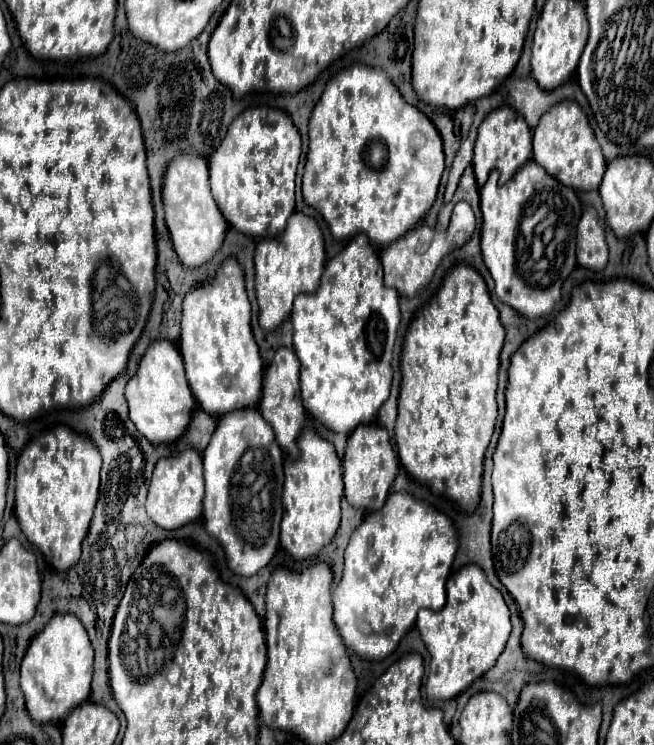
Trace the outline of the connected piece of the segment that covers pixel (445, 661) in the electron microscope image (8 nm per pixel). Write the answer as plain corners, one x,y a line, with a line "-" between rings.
468,564
460,568
456,574
450,576
446,582
446,604
442,610
420,610
416,626
420,630
420,636
430,652
430,670
428,670
428,680
426,680
426,696
430,700
450,700
456,698
462,690
466,690
476,678
480,678
484,672
488,672
498,656
502,654
506,640
510,636
512,624
510,624
510,612
508,606
500,594
488,580
482,568
476,564

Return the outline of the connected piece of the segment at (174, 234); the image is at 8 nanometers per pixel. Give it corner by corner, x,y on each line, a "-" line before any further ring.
194,154
176,156
174,162
170,162
164,176
162,202
166,212
166,226
170,230
170,240
174,244
180,262
188,270
206,266
220,250
228,230
228,224
210,194
208,162
202,156
194,156

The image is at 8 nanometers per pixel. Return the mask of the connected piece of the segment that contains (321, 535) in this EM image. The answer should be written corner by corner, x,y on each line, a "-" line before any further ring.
304,430
298,438
300,458
296,462
284,462
284,494
282,494
282,530
280,544
292,554
294,560
306,560
318,554
324,546
332,542
340,526
340,500
344,494
342,464
334,452
334,446
320,438
314,430

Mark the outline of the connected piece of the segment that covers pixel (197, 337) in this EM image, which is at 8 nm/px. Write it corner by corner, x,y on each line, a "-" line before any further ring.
228,258
216,278
194,288
184,298
180,352
186,378
196,402
210,416
222,416
238,408
256,408
262,398
264,362
250,328
250,300
244,286
244,272
234,258

